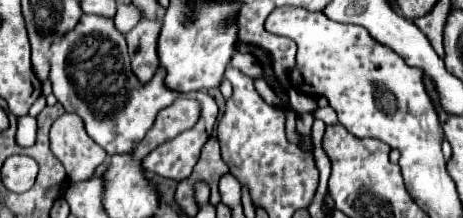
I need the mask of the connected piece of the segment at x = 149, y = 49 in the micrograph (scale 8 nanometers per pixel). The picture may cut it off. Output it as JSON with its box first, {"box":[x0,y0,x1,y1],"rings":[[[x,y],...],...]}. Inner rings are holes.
{"box":[125,19,163,83],"rings":[[[141,19],[125,37],[129,45],[131,55],[131,67],[133,73],[145,83],[153,77],[153,73],[159,67],[159,55],[157,55],[157,39],[161,33],[163,21],[155,19]]]}

